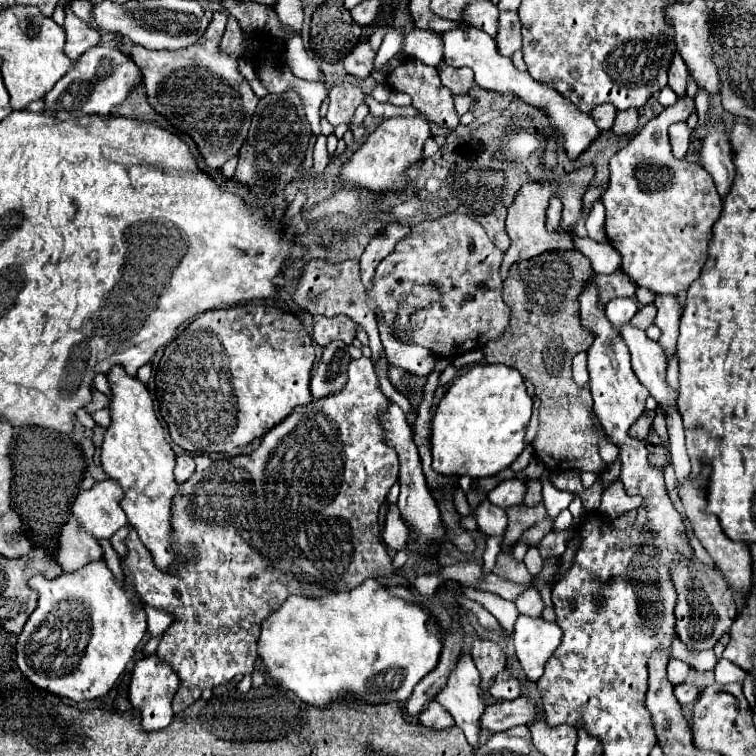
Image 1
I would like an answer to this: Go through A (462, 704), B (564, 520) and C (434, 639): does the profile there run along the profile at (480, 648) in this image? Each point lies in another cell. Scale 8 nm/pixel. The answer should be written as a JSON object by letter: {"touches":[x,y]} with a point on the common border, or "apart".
{"A":{"touches":[480,679]},"B":"apart","C":"apart"}

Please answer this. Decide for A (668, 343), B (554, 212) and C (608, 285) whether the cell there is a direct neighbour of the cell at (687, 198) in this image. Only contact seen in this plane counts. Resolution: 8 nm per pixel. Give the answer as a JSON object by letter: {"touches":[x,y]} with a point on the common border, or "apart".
{"A":{"touches":[666,294]},"B":"apart","C":{"touches":[628,276]}}

